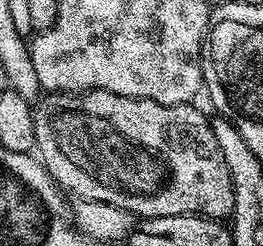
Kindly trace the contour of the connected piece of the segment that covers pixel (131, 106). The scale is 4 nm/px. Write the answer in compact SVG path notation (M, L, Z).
M89 90L85 92L88 96L85 99L85 103L81 103L81 96L79 94L52 94L45 93L37 99L35 106L33 107L33 120L35 121L35 151L36 154L41 154L41 163L45 166L45 171L50 175L52 182L57 184L58 187L64 189L66 192L78 191L82 200L93 200L95 202L106 202L107 205L117 206L119 209L130 211L131 214L141 219L154 219L155 217L171 217L172 215L204 215L207 219L216 219L218 221L224 220L226 217L232 216L233 202L235 201L235 193L233 192L233 186L231 185L231 173L227 169L227 165L223 161L223 153L219 149L219 141L215 141L215 133L213 132L213 125L210 116L205 116L203 112L197 108L197 105L193 103L180 103L179 105L160 104L159 101L153 99L141 99L135 96L119 96L113 92L107 92L105 90Z

